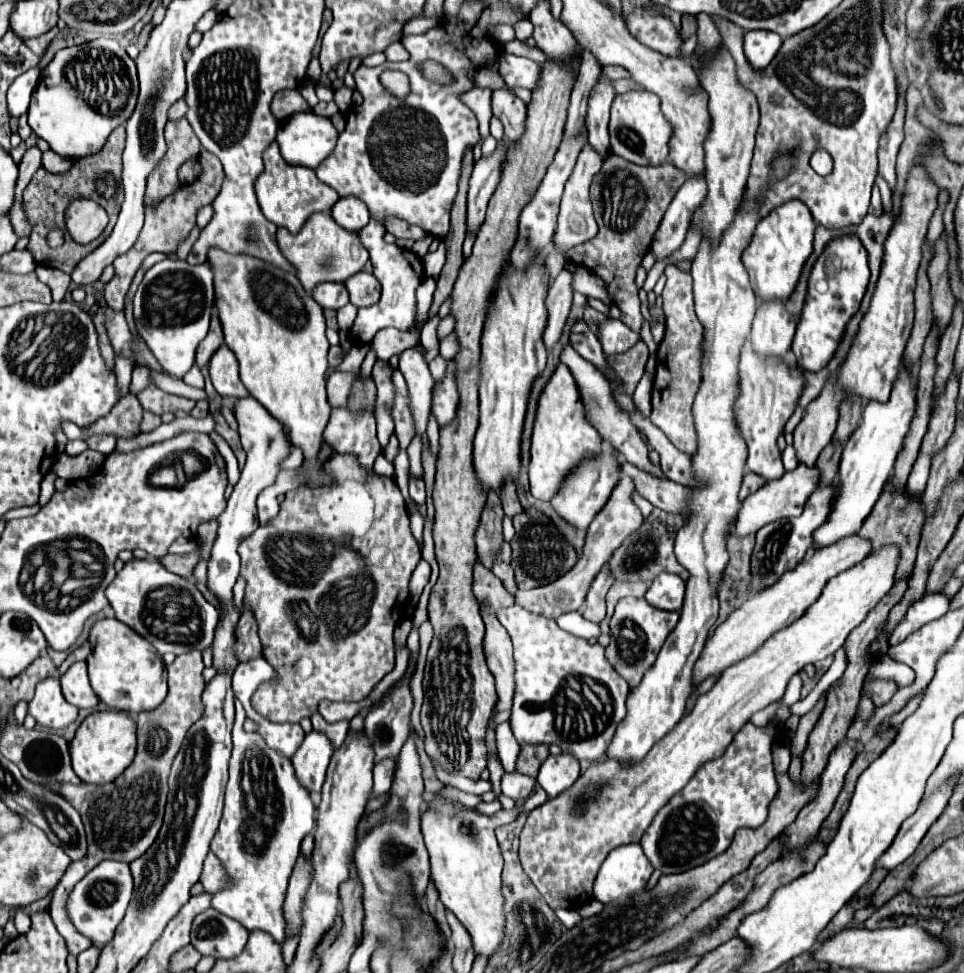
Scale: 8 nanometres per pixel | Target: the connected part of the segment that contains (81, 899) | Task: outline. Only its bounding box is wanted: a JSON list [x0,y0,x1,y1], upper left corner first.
[67,861,133,947]

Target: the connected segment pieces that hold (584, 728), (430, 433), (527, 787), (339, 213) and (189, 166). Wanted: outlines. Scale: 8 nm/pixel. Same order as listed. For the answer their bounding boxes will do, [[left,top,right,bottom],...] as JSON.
[[499,605,629,761],[427,411,439,455],[501,771,535,801],[331,195,369,233],[179,161,199,183]]

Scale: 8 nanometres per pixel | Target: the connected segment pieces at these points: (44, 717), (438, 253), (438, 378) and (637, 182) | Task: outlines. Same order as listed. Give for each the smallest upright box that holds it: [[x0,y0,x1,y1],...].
[[29,677,77,727],[422,241,446,276],[429,355,447,389],[565,153,687,333]]

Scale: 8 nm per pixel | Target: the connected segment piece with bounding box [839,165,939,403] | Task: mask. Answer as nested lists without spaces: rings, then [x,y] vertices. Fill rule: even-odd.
[[[921,165],[913,167],[905,183],[905,191],[901,199],[901,213],[897,215],[891,227],[891,233],[887,235],[883,243],[881,273],[877,279],[875,293],[871,297],[869,311],[859,323],[859,331],[855,335],[853,347],[839,375],[839,385],[843,387],[843,391],[859,395],[861,399],[865,399],[865,403],[869,399],[887,401],[893,381],[897,377],[897,371],[901,367],[903,351],[911,335],[913,315],[915,315],[913,291],[915,291],[915,275],[921,263],[921,245],[927,235],[929,219],[937,207],[937,193],[939,189],[935,187],[927,171]]]

